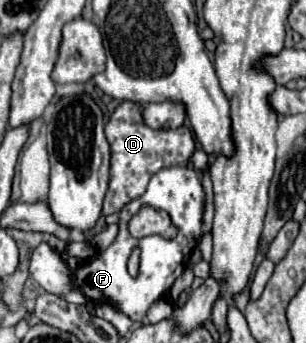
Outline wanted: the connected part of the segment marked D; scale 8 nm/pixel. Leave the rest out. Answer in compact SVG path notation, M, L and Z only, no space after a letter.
M129 101L121 103L115 109L109 123L105 125L105 135L111 145L111 181L103 203L103 215L117 213L131 199L141 197L147 189L151 175L157 173L159 169L173 165L187 165L195 149L193 135L187 127L179 127L171 131L149 129L141 117L141 105Z

